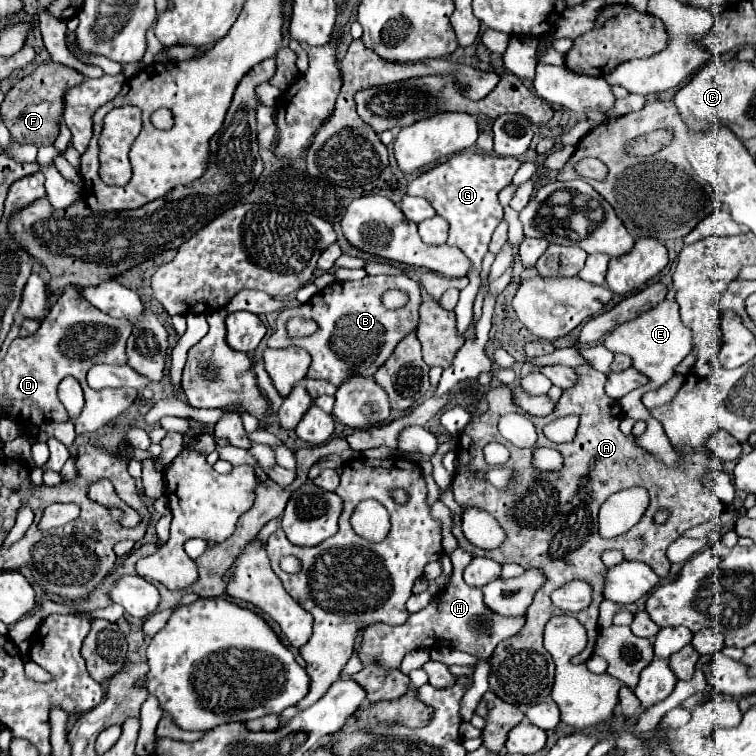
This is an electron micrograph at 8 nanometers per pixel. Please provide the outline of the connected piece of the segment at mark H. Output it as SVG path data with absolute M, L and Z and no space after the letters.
M458 548L450 556L453 566L451 583L437 593L437 597L421 611L413 613L407 623L391 627L385 623L375 623L365 629L365 641L361 647L361 661L363 665L369 663L381 663L387 669L397 669L403 661L403 657L409 651L415 649L433 649L437 647L453 647L457 651L465 651L469 655L475 655L477 659L489 659L495 651L497 643L501 643L507 637L513 637L519 633L519 629L525 625L525 617L507 619L501 615L491 613L491 609L483 603L483 591L465 585L461 569L470 563L472 556L465 550Z

